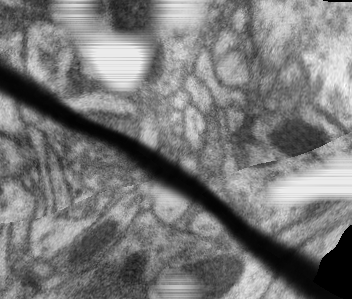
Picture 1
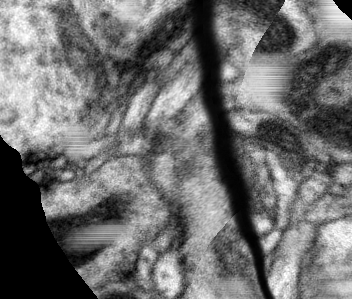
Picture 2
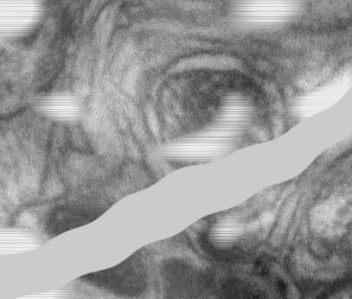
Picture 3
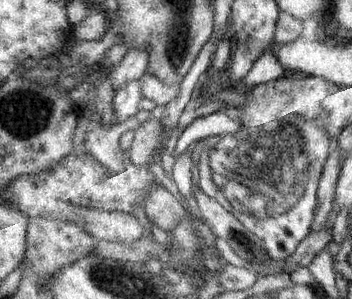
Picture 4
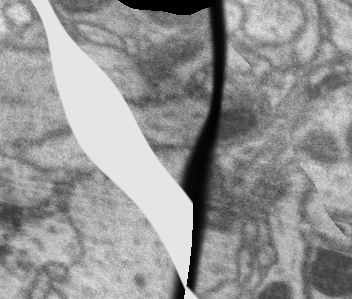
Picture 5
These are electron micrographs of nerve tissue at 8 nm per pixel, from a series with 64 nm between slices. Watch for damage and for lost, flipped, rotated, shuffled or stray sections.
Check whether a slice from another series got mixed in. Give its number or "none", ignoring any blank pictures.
5

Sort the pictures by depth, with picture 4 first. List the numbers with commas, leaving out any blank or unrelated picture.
4, 1, 3, 2

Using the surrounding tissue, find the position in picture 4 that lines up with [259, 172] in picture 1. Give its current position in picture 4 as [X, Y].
[17, 144]

